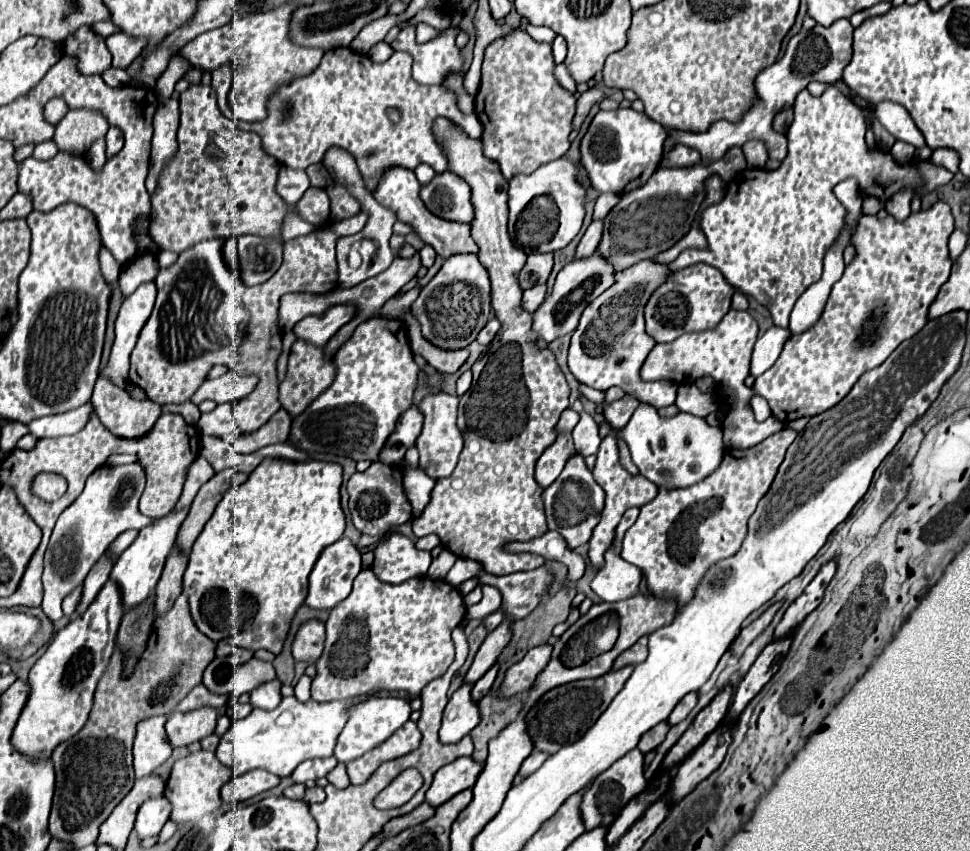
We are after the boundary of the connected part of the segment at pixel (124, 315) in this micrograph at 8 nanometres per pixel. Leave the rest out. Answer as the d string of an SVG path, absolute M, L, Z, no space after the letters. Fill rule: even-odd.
M148 281L140 285L136 293L132 293L132 297L128 297L128 301L124 301L120 307L120 313L116 319L116 341L112 347L110 363L102 371L102 375L112 377L112 381L116 381L116 385L120 385L122 389L128 385L130 353L134 349L140 329L144 327L144 323L148 321L152 313L154 299L156 299L156 285L154 281Z

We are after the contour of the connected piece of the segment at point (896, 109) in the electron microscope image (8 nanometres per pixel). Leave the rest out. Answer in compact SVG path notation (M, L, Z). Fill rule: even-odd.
M896 103L876 105L876 119L896 140L912 143L916 149L926 147L926 141L924 141L920 129L916 127L910 113L902 105L896 105Z

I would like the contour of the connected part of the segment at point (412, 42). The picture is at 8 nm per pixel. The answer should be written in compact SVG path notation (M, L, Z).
M404 27L390 45L414 57L412 79L416 83L440 85L450 71L462 73L462 55L455 43L459 31L458 27L448 27L435 39L419 44L414 37L414 27Z

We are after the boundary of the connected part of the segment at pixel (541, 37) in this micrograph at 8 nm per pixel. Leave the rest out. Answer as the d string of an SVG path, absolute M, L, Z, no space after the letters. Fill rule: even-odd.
M528 25L526 27L526 31L536 39L536 41L546 41L546 43L550 43L554 37L556 37L556 33L552 31L552 29L548 29L548 27L536 27L536 25Z

